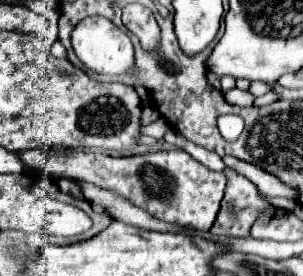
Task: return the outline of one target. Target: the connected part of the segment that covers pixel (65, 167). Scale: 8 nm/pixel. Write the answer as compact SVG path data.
M33 149L21 153L21 159L31 167L47 169L51 175L83 179L105 191L113 191L161 221L181 227L193 227L197 231L209 231L211 225L215 223L215 215L219 211L219 203L223 199L227 183L223 179L223 173L207 169L183 149L157 151L133 157L109 157L93 153L71 153L49 157L41 149Z

